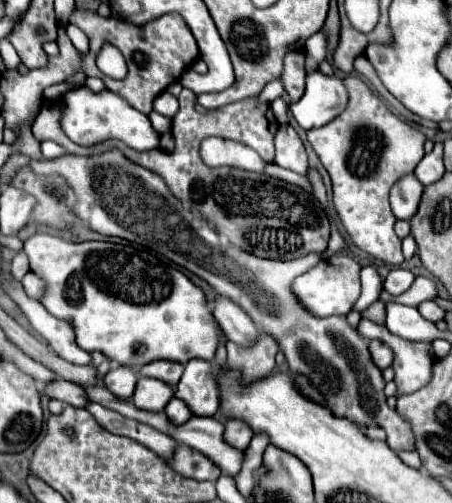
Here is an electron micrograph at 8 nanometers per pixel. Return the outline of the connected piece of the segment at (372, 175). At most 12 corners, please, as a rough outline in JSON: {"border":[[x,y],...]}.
{"border":[[360,78],[308,130],[350,242],[402,264],[390,188],[426,136]]}

